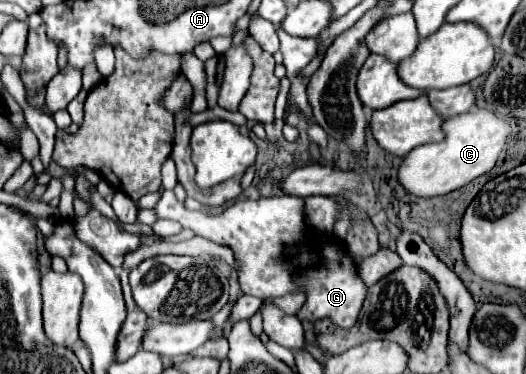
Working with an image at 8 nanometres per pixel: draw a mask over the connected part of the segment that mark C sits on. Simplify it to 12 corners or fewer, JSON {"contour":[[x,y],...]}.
{"contour":[[488,109],[444,121],[412,149],[398,183],[446,195],[488,173],[510,125]]}

